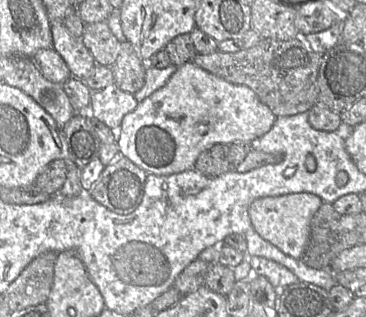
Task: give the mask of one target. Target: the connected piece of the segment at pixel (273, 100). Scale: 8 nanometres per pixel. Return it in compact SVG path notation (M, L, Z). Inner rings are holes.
M299 33L290 40L262 38L255 46L234 53L198 53L192 62L230 83L248 86L276 117L291 116L308 112L318 99L317 76L322 54L310 47L305 36Z

